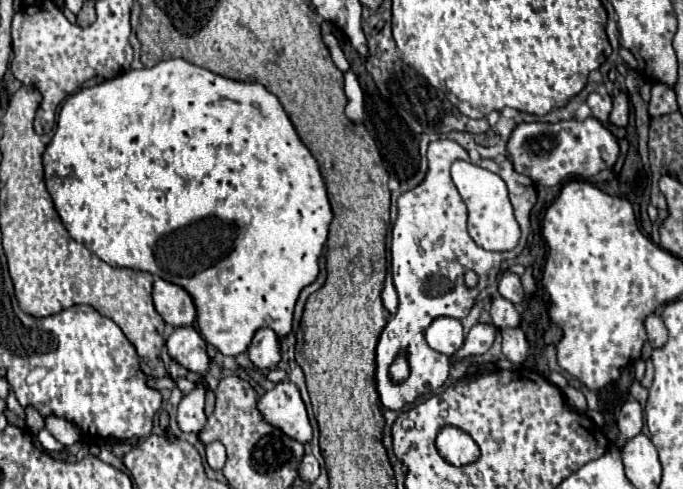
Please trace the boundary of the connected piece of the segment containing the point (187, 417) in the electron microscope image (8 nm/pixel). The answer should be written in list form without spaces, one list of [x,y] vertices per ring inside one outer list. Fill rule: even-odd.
[[[197,385],[195,391],[183,397],[177,411],[177,423],[183,433],[199,435],[199,431],[205,427],[207,415],[203,411],[203,405],[205,405],[205,389],[201,385]]]

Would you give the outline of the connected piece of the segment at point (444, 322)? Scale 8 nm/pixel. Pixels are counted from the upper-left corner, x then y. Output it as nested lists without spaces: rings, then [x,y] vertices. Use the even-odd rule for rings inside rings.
[[[437,317],[425,329],[425,341],[433,351],[453,355],[463,345],[463,325],[453,317]]]

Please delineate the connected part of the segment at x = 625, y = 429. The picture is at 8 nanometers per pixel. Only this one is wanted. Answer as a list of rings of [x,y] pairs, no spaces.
[[[627,401],[621,407],[621,413],[617,417],[617,425],[619,425],[619,439],[625,443],[627,439],[635,437],[637,433],[641,433],[643,429],[643,411],[641,405],[637,401]]]

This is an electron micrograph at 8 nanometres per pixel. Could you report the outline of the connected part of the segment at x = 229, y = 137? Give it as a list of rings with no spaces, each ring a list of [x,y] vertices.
[[[183,59],[161,61],[151,69],[133,69],[121,77],[103,81],[101,85],[81,89],[63,103],[57,119],[57,131],[43,155],[43,167],[47,191],[51,193],[55,209],[69,235],[111,267],[147,271],[183,287],[193,297],[197,309],[197,329],[201,337],[213,345],[215,351],[237,357],[249,347],[255,331],[261,327],[273,327],[279,339],[285,339],[291,333],[291,319],[297,297],[301,289],[311,285],[319,275],[319,255],[327,241],[327,229],[333,213],[315,157],[301,143],[301,139],[297,139],[297,131],[277,97],[263,85],[227,79]]]

